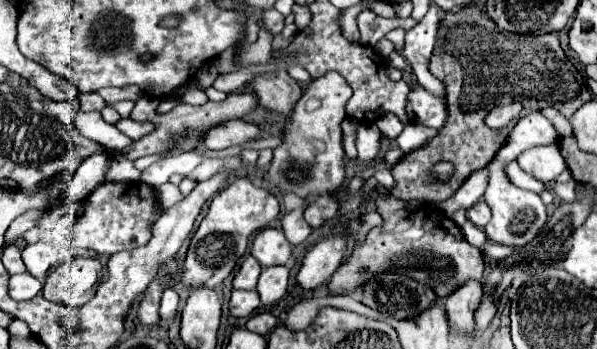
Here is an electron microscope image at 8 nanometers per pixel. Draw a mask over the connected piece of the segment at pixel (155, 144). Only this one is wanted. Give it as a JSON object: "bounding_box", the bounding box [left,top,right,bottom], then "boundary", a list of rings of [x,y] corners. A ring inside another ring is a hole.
{"bounding_box":[123,92,257,162],"boundary":[[[249,92],[243,94],[229,94],[223,102],[207,102],[203,106],[185,106],[185,104],[177,104],[171,112],[167,114],[157,114],[157,98],[143,94],[143,98],[139,98],[135,102],[135,108],[131,110],[131,118],[133,120],[151,120],[157,124],[157,130],[137,142],[133,142],[123,154],[133,162],[141,156],[149,156],[149,154],[163,154],[163,156],[177,156],[183,152],[191,152],[199,142],[201,136],[205,134],[205,128],[211,128],[213,124],[225,122],[225,120],[233,120],[233,118],[243,118],[245,114],[253,112],[257,106],[257,98]]]}

